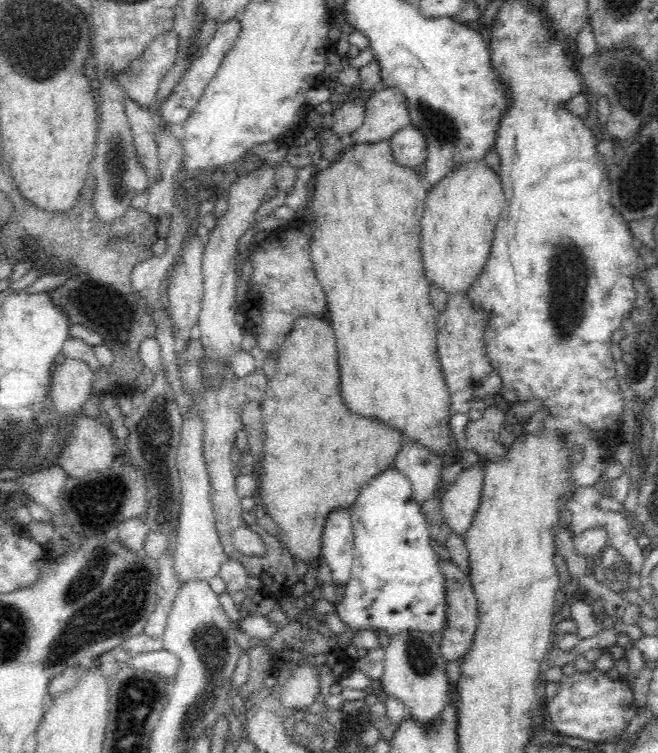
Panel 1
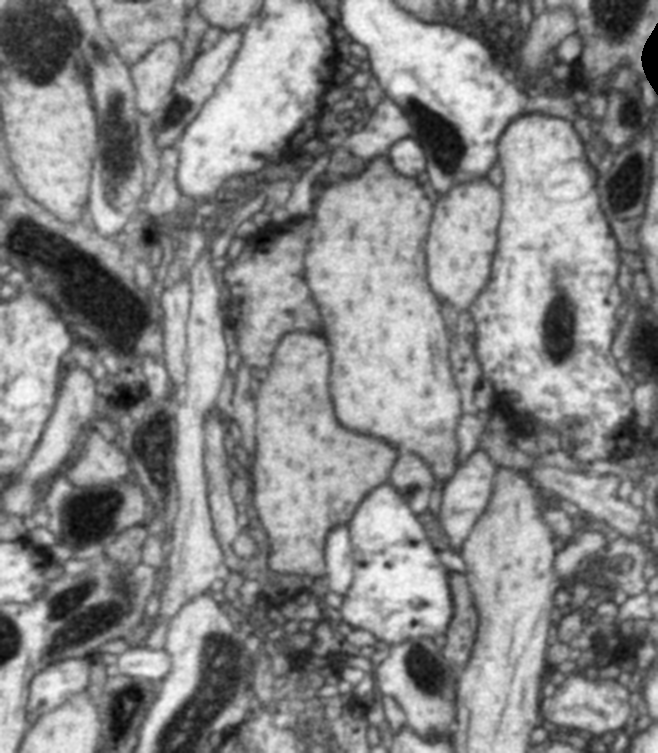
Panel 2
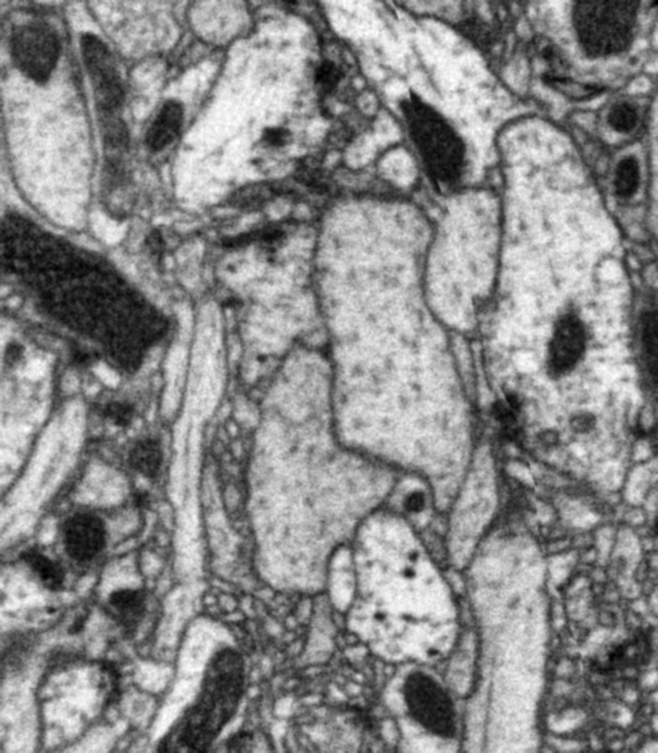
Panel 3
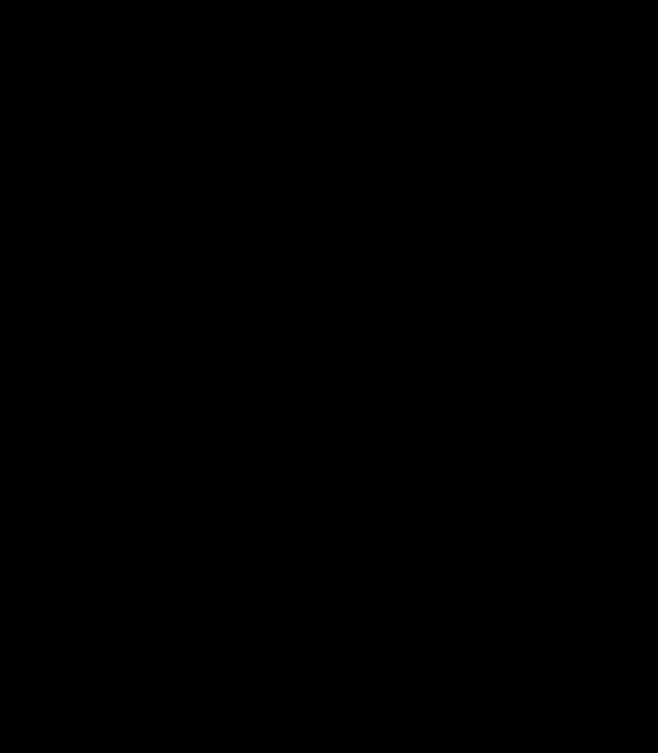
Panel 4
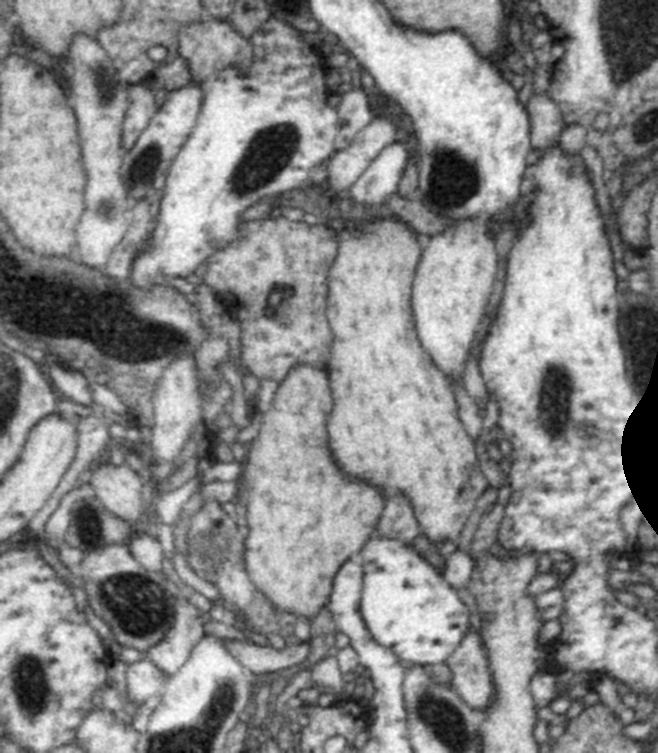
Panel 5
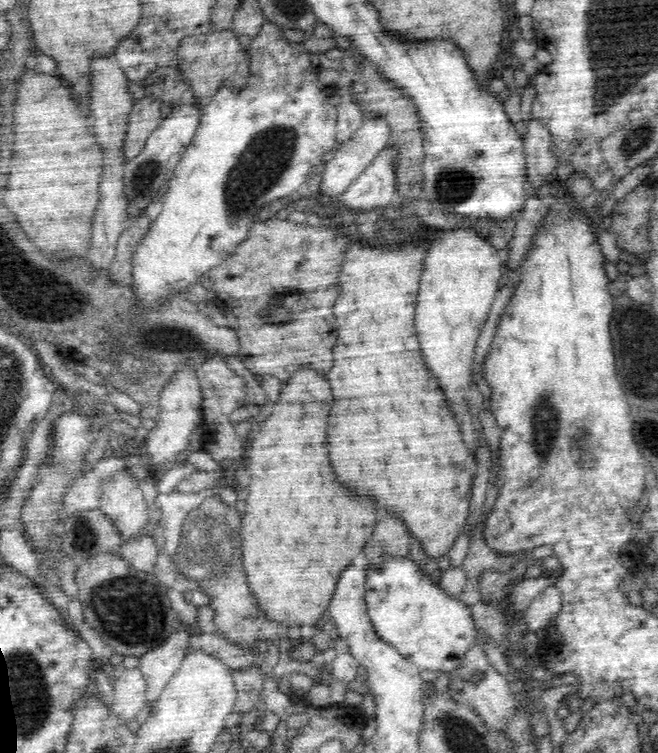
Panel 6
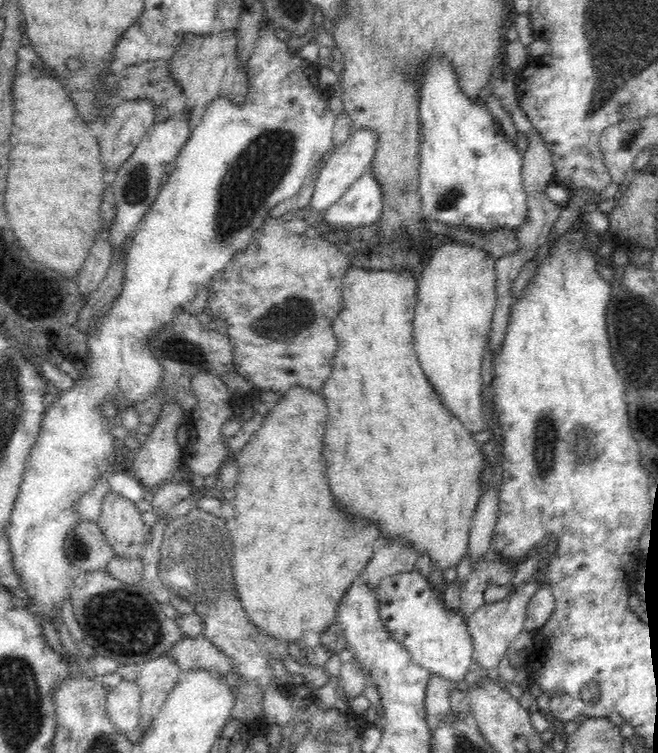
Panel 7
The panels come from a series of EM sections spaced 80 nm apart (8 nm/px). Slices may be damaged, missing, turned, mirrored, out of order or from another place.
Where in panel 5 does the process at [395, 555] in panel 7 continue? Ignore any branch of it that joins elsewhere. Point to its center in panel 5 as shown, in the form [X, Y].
[398, 523]

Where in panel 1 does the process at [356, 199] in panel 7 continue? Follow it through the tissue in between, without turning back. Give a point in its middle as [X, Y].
[408, 146]

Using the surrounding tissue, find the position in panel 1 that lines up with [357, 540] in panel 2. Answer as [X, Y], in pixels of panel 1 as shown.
[359, 538]

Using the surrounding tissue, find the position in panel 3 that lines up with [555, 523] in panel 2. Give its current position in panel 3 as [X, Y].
[552, 523]

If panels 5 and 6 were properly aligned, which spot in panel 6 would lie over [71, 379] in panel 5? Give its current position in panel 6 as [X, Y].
[72, 367]

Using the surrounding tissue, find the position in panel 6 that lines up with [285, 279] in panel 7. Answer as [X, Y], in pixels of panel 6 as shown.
[291, 271]

